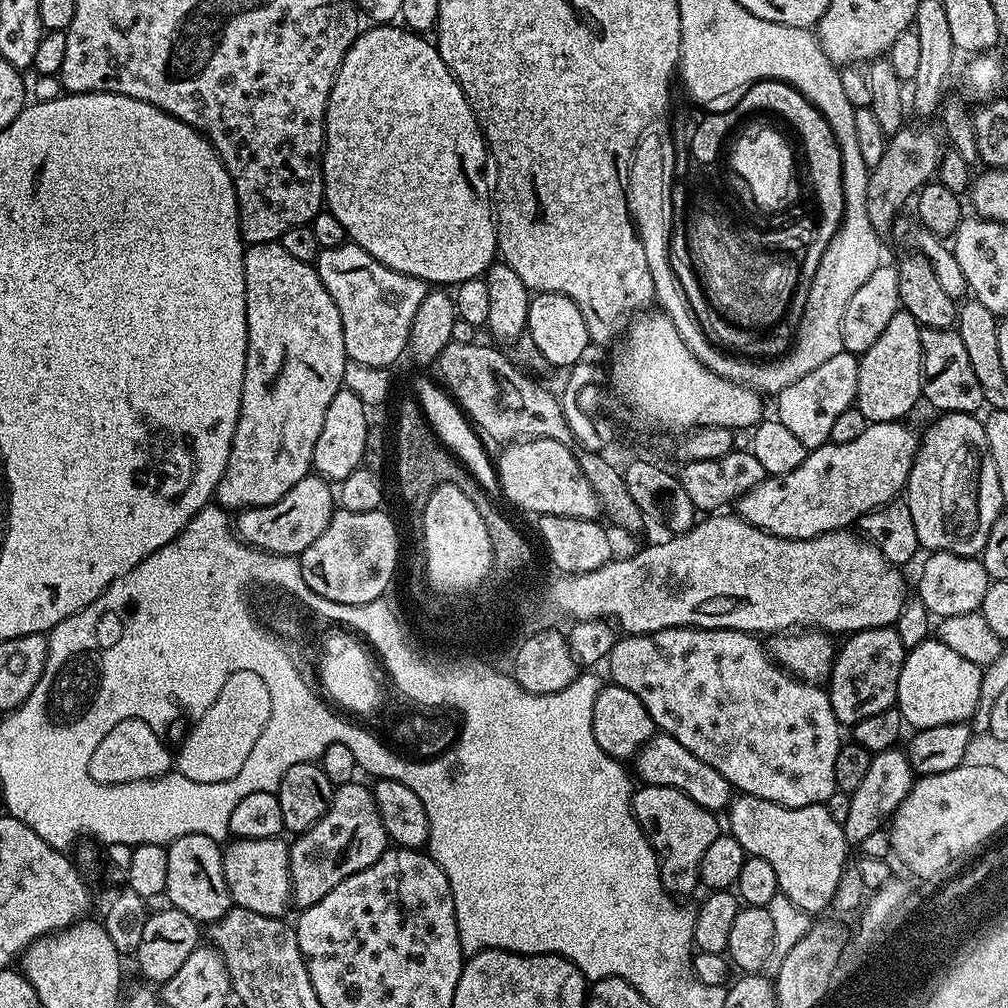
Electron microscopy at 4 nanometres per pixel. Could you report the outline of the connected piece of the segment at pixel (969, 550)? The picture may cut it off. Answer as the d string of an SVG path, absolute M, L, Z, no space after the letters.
M946 412L919 437L906 485L906 499L921 549L979 557L990 526L1005 507L998 470L986 442L984 421L971 412Z

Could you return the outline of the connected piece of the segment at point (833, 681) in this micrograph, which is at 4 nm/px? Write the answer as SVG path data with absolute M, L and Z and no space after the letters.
M895 627L867 628L861 632L851 633L843 645L839 645L836 660L832 663L832 673L826 681L826 691L830 698L830 706L842 726L851 726L862 722L862 718L870 718L873 714L882 714L882 710L890 710L896 702L898 694L898 674L904 665L906 649L896 633Z

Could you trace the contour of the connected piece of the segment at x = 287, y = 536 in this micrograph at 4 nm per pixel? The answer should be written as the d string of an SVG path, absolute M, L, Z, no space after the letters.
M309 474L298 482L298 486L294 486L294 490L290 490L290 494L278 498L278 502L261 508L243 509L237 520L235 517L234 531L251 548L261 548L263 552L273 552L279 556L299 557L301 552L308 549L310 542L326 530L337 507L333 485L322 476Z

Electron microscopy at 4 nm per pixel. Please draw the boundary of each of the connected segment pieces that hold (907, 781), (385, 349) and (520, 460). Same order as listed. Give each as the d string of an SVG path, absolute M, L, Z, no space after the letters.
M898 748L875 753L862 783L850 794L849 813L842 824L844 837L853 845L861 845L870 834L883 829L887 820L903 802L913 786L914 773L907 755Z
M351 242L321 248L314 267L322 286L326 286L326 294L338 306L349 360L362 362L362 366L391 369L392 363L405 355L414 314L418 314L422 298L430 291L429 285L378 262L362 246Z
M521 440L507 445L503 451L495 461L496 474L500 477L503 499L508 499L514 507L536 512L537 517L595 520L601 515L598 498L569 445L553 440Z

